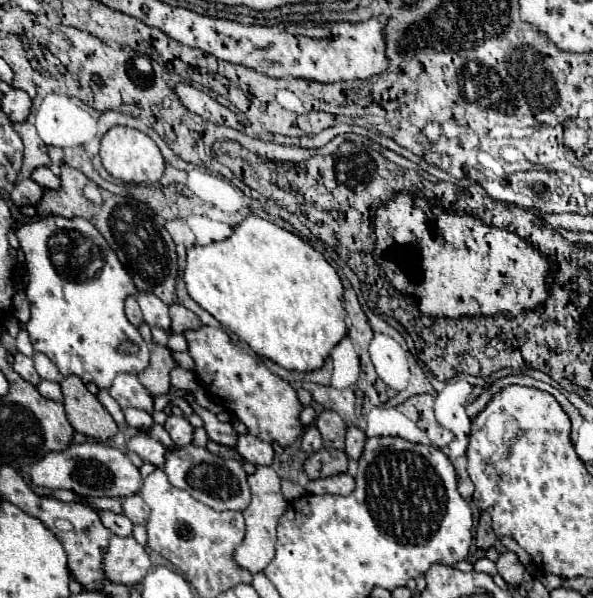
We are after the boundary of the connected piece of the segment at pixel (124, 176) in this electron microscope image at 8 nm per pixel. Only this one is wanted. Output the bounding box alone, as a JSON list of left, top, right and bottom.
[100,127,164,185]

